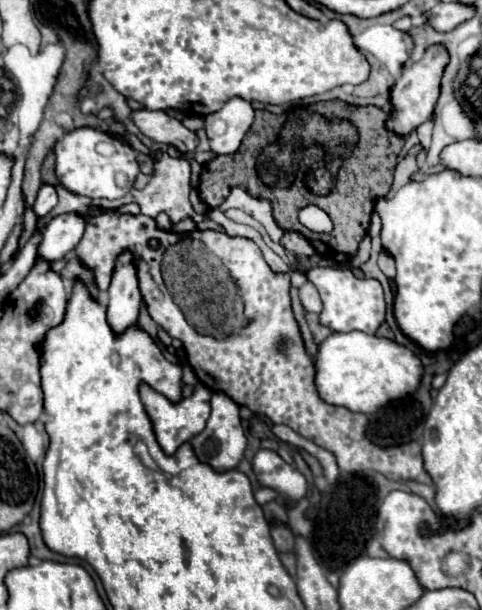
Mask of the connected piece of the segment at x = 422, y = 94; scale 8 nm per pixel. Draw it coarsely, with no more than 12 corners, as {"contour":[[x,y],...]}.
{"contour":[[440,44],[392,88],[388,130],[408,136],[432,116],[450,62]]}

